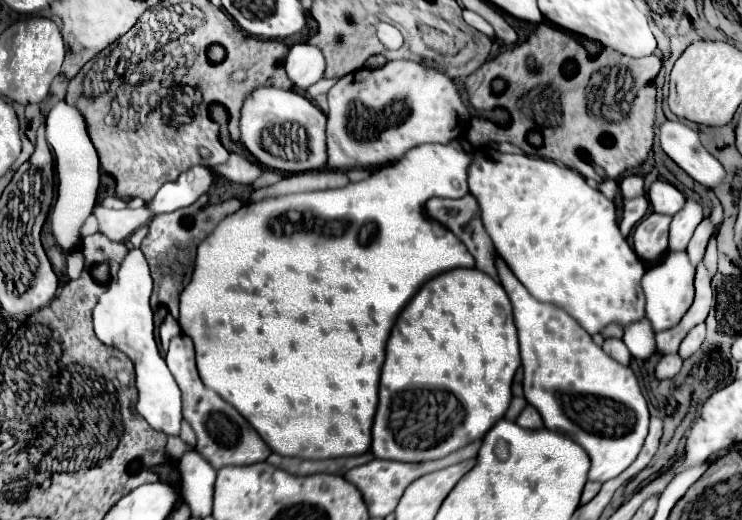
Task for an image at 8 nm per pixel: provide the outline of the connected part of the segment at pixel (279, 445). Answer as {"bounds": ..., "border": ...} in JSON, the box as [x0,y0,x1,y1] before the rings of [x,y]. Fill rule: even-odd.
{"bounds":[179,140,473,460],"border":[[[453,140],[447,146],[441,144],[421,144],[409,150],[401,160],[387,168],[375,170],[369,178],[361,182],[349,182],[335,190],[301,192],[287,196],[263,198],[259,202],[247,202],[241,210],[233,212],[229,218],[221,220],[217,230],[209,234],[197,246],[197,260],[191,282],[181,292],[181,314],[179,326],[195,344],[196,366],[203,384],[215,390],[225,402],[235,406],[245,420],[257,430],[265,444],[281,456],[299,456],[303,460],[325,460],[339,456],[357,456],[371,446],[371,424],[377,408],[377,388],[381,366],[385,360],[385,344],[389,330],[397,320],[405,304],[417,294],[417,290],[433,276],[453,270],[453,268],[473,268],[473,256],[459,238],[449,230],[437,228],[425,214],[425,202],[432,197],[457,199],[469,192],[467,188],[467,166],[473,160],[473,146],[467,140]]]}

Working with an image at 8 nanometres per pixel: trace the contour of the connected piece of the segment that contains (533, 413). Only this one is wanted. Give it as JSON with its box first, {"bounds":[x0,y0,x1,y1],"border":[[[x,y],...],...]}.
{"bounds":[517,404,543,430],"border":[[[527,404],[527,406],[523,408],[523,412],[521,412],[519,418],[517,418],[517,424],[519,424],[521,428],[529,428],[529,430],[543,428],[543,420],[541,420],[539,412],[537,412],[531,404]]]}

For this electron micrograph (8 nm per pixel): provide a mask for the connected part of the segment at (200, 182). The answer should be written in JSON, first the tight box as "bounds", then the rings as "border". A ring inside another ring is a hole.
{"bounds":[145,166,215,216],"border":[[[193,166],[187,172],[183,172],[177,180],[167,182],[159,188],[159,192],[145,202],[145,208],[157,216],[157,214],[169,214],[179,208],[185,208],[193,204],[199,196],[203,196],[211,184],[215,182],[215,176],[205,166]]]}

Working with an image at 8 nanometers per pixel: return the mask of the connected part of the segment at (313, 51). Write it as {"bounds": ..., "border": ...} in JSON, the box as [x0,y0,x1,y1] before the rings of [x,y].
{"bounds":[285,42,325,92],"border":[[[307,42],[293,44],[289,48],[289,56],[285,60],[285,70],[291,82],[299,92],[305,92],[311,84],[315,84],[319,78],[323,78],[325,60],[317,46],[311,46]]]}

